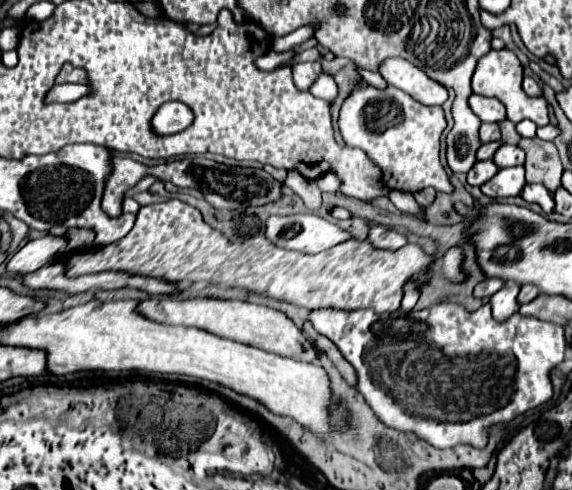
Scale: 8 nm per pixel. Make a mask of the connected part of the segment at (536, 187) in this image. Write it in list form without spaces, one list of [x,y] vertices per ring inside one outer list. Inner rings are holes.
[[[525,184],[525,186],[523,186],[523,192],[521,192],[521,198],[523,198],[527,204],[539,204],[545,214],[549,214],[549,212],[553,210],[553,206],[555,206],[553,196],[551,196],[551,194],[547,192],[547,188],[541,186],[541,184]]]

